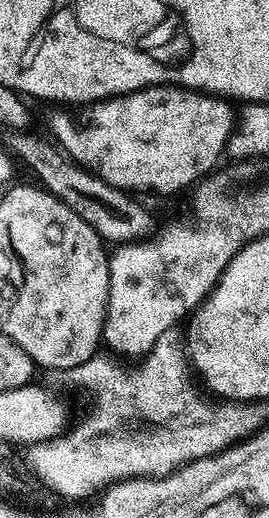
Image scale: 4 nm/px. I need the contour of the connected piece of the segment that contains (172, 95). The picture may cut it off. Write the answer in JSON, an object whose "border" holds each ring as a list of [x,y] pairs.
{"border":[[[146,86],[131,94],[117,94],[114,98],[83,105],[79,114],[54,114],[50,118],[49,133],[79,166],[85,166],[116,188],[127,192],[151,190],[154,194],[174,194],[185,186],[193,187],[223,161],[222,154],[224,158],[230,135],[236,129],[236,110],[230,106],[233,105],[221,96],[188,90],[185,86]]]}

